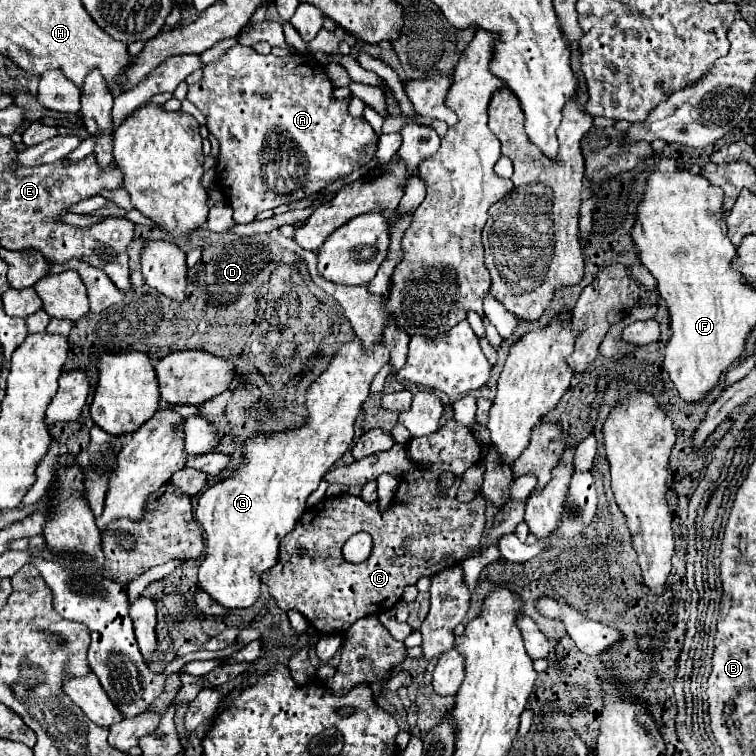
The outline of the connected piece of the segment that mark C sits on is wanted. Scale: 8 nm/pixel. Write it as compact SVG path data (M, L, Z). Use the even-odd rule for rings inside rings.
M448 420L434 434L412 438L408 442L408 454L420 468L406 474L400 480L396 498L386 514L378 510L378 504L366 504L362 502L362 498L352 494L324 498L322 502L310 506L298 520L296 528L282 538L276 566L262 574L262 582L268 586L268 592L278 602L278 606L284 612L298 610L308 620L308 624L314 630L318 630L318 634L340 634L344 624L354 624L364 616L388 612L398 604L404 588L408 584L416 584L420 576L432 578L434 574L438 574L438 570L444 570L446 566L454 566L454 562L462 562L472 552L478 554L476 546L482 538L482 526L486 522L484 498L478 496L470 504L462 504L456 500L456 490L464 470L480 460L482 446L478 446L478 442L474 440L474 436L466 426L458 424L456 420ZM442 472L452 472L456 476L456 482L446 490L438 488L438 480ZM356 532L368 532L372 536L372 554L368 560L360 564L346 562L342 556L344 542Z

